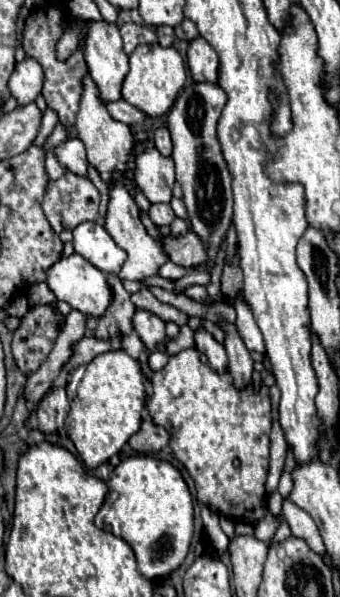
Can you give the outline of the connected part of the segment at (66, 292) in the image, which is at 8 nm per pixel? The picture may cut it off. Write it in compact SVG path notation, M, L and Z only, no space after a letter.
M72 253L70 257L62 257L50 269L46 269L46 283L48 283L48 289L56 295L56 299L66 301L72 309L78 309L90 317L104 315L104 311L110 305L112 291L106 283L106 273L96 269L78 253Z

